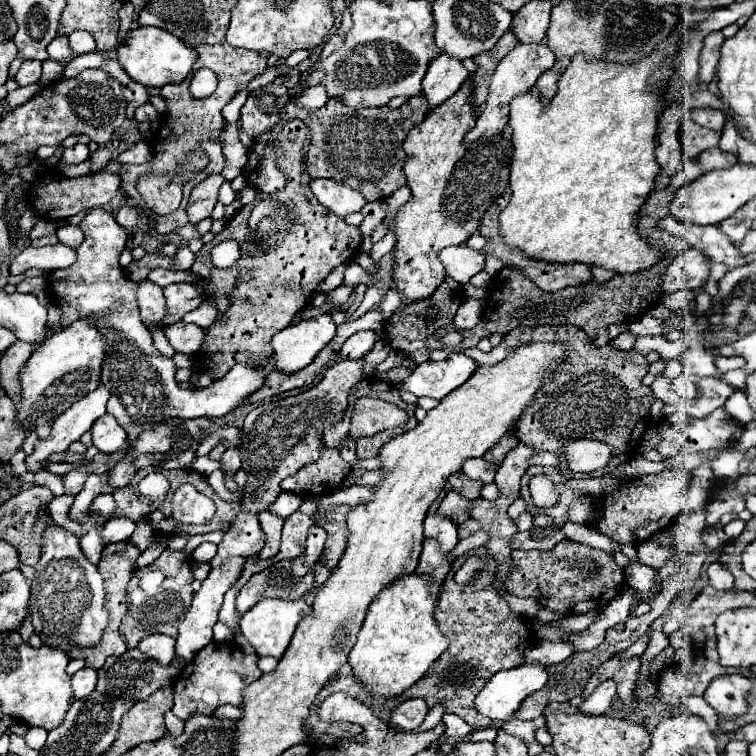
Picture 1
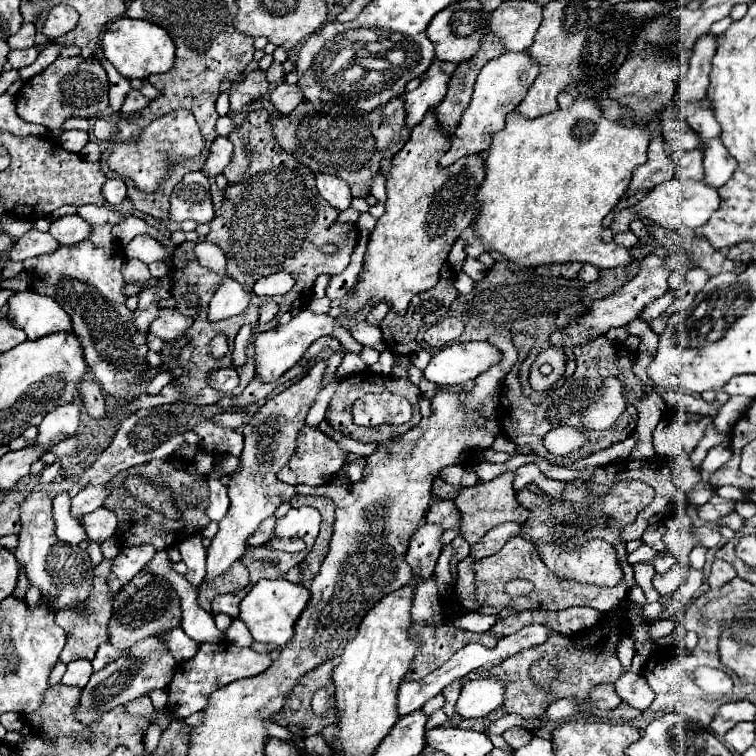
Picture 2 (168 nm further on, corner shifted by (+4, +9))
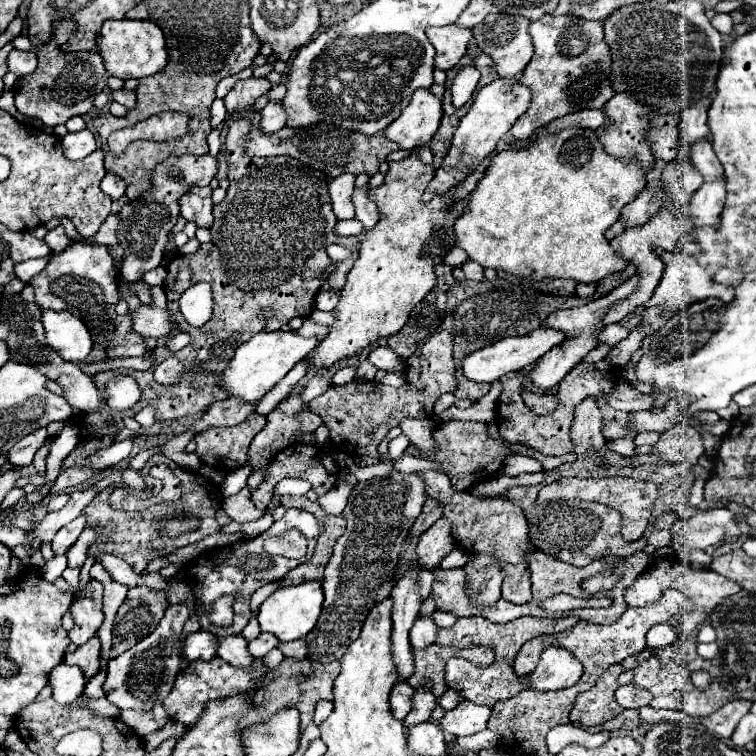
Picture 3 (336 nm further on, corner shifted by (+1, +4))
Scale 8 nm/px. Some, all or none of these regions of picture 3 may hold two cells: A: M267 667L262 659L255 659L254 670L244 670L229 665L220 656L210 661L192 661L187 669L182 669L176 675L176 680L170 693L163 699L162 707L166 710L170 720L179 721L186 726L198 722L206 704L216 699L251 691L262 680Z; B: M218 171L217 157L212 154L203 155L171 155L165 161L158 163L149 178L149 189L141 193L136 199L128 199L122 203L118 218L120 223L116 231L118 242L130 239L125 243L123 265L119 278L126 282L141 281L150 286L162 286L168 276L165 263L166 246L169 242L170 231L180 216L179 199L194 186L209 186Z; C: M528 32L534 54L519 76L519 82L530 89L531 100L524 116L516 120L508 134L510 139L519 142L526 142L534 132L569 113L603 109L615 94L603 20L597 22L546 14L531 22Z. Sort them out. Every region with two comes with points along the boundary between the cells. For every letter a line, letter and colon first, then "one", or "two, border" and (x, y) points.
A: one
B: two, border (164, 263), (148, 270), (141, 277), (142, 279)
C: one

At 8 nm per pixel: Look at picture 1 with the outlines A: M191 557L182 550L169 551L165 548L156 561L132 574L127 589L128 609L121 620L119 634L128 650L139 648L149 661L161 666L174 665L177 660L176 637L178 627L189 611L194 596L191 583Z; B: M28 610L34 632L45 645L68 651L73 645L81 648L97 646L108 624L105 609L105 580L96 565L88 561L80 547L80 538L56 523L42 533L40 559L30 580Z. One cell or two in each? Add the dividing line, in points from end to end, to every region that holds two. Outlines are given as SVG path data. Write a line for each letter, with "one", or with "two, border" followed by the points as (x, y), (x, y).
A: two, border (175, 638), (164, 633), (149, 634), (137, 644), (138, 647)
B: one

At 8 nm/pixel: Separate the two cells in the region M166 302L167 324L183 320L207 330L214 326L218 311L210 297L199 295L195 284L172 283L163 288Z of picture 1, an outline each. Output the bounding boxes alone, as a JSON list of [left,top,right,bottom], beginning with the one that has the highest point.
[[163,283,203,324],[182,297,218,330]]

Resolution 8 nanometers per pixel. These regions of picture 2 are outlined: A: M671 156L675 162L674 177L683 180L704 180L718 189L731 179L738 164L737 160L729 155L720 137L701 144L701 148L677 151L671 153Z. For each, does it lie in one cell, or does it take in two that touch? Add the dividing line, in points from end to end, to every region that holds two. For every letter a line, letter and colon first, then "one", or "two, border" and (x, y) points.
A: two, border (701, 148), (702, 164), (704, 179)

